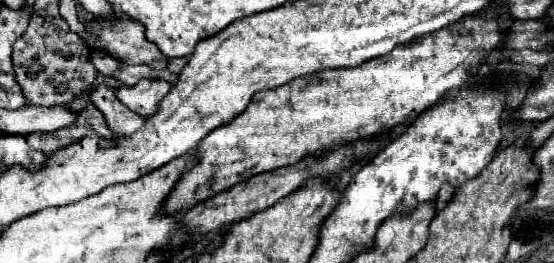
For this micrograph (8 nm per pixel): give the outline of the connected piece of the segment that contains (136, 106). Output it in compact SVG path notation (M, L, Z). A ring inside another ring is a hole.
M141 80L135 86L123 86L117 90L117 98L135 114L149 118L159 110L161 98L171 90L165 80Z

